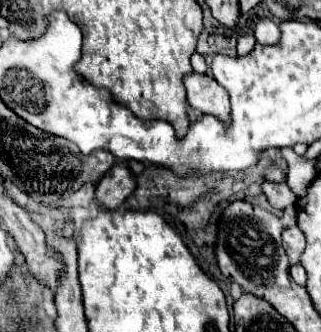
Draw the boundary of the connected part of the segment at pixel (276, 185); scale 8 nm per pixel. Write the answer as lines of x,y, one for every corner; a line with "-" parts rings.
262,182
262,190
266,192
270,204
276,210
284,210
288,206
294,206
298,200
298,196
292,194
292,190
286,182

